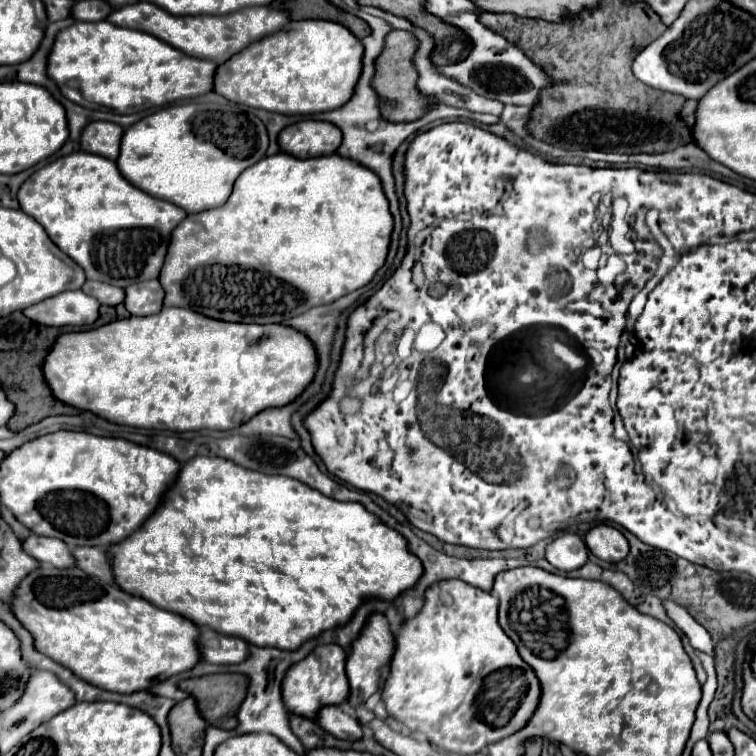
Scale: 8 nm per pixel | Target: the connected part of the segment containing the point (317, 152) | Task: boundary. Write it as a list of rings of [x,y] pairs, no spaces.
[[[299,121],[279,133],[279,149],[297,159],[331,155],[341,145],[341,131],[327,121]]]

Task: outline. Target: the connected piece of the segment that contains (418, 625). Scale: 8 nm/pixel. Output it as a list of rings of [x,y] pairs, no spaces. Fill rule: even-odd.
[[[457,579],[439,581],[427,587],[423,607],[415,617],[403,621],[399,635],[395,637],[395,653],[389,663],[389,677],[385,679],[381,691],[385,709],[395,721],[403,723],[411,731],[425,733],[431,745],[445,749],[449,753],[471,755],[483,751],[487,745],[525,727],[539,703],[539,681],[533,669],[519,657],[515,643],[499,627],[497,607],[499,607],[497,597],[493,597],[483,589],[471,587],[465,581],[457,581]]]

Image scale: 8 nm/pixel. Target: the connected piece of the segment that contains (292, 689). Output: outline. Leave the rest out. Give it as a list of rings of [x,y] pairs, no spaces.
[[[319,645],[315,651],[309,653],[309,657],[293,663],[285,675],[281,685],[283,703],[291,713],[305,715],[309,719],[317,717],[317,711],[323,705],[339,705],[337,701],[345,701],[349,695],[349,683],[345,677],[345,651],[339,645]]]

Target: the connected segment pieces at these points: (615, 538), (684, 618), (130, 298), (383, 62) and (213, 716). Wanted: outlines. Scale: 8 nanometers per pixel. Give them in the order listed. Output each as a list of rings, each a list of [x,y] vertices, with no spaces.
[[[605,523],[595,525],[585,535],[585,543],[587,543],[587,549],[597,559],[607,561],[607,563],[617,563],[617,561],[625,559],[625,555],[629,551],[629,543],[623,537],[623,533],[611,525],[605,525]]]
[[[663,601],[663,607],[669,615],[669,619],[689,637],[689,643],[693,649],[699,649],[703,653],[713,655],[713,641],[711,635],[705,631],[705,627],[701,627],[681,605],[671,603],[671,601]]]
[[[149,279],[145,283],[135,283],[133,287],[125,287],[125,309],[131,315],[155,315],[163,307],[163,289],[159,279]]]
[[[389,31],[385,37],[385,47],[375,59],[375,77],[371,81],[375,93],[377,93],[377,103],[381,117],[391,121],[391,123],[403,123],[403,121],[415,121],[419,119],[431,105],[433,101],[423,97],[417,87],[417,71],[413,67],[413,53],[415,53],[417,41],[411,33],[407,31]]]
[[[217,673],[179,681],[177,687],[195,697],[197,709],[209,725],[229,731],[237,727],[235,715],[245,699],[245,681],[237,673]]]

